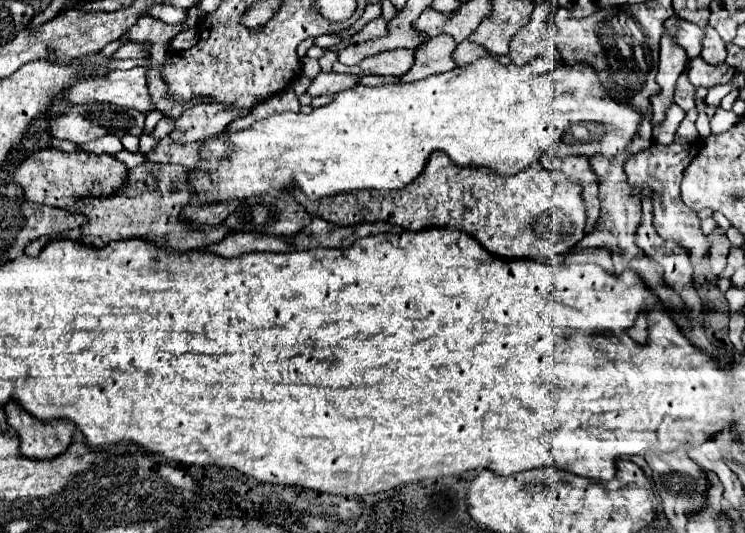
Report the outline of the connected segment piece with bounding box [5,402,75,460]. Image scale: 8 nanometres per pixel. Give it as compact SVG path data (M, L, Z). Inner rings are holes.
M13 402L5 406L5 412L9 426L13 426L13 430L19 434L21 452L25 452L27 458L53 460L61 456L75 440L75 426L71 422L43 424Z

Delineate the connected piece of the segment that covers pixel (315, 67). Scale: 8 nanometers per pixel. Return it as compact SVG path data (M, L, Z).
M303 58L301 60L301 64L303 64L303 74L309 78L309 80L313 80L313 78L317 78L319 74L321 74L321 66L319 66L319 60L315 60L315 58Z

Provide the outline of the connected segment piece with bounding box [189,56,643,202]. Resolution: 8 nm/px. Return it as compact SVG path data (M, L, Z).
M481 58L473 64L467 64L463 68L453 68L449 72L443 74L435 74L435 76L427 76L419 82L409 82L409 84L385 84L385 86L355 86L349 90L343 90L335 96L335 100L327 106L315 108L311 114L293 114L293 112L283 112L283 114L275 114L269 116L261 122L255 122L251 128L243 130L243 132L235 132L231 136L213 136L209 140L205 140L205 146L201 148L201 164L191 172L189 182L195 190L195 194L199 196L201 202L221 202L221 200L229 200L229 198L251 198L251 196L261 196L265 192L269 192L271 196L279 196L285 188L289 188L293 182L311 198L311 200L319 200L325 196L333 196L339 192L347 192L347 190L363 190L363 188L375 188L375 190L399 190L405 188L409 182L413 182L419 172L423 170L429 154L433 150L443 150L447 152L447 156L459 164L459 166L485 166L491 168L495 174L517 174L525 168L529 168L533 162L539 162L539 156L543 156L545 152L555 154L557 158L567 158L567 156L585 156L585 158L593 158L593 156L603 156L603 158L615 158L625 154L627 146L631 144L633 136L639 130L639 124L643 120L643 114L631 104L631 102L619 102L615 98L611 98L605 90L605 86L601 86L601 80L597 78L597 70L593 70L593 66L589 66L587 62L577 62L577 64L555 64L555 67L549 68L549 58L535 58L523 66L517 64L509 64L503 66L499 62L495 62L493 58Z

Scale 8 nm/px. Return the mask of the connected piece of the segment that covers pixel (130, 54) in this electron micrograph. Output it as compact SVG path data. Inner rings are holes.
M131 42L131 44L125 44L125 46L121 46L117 52L115 52L115 58L121 58L121 60L125 60L125 58L145 58L147 56L147 50L149 50L149 44L145 46L145 44L135 44L135 42Z

